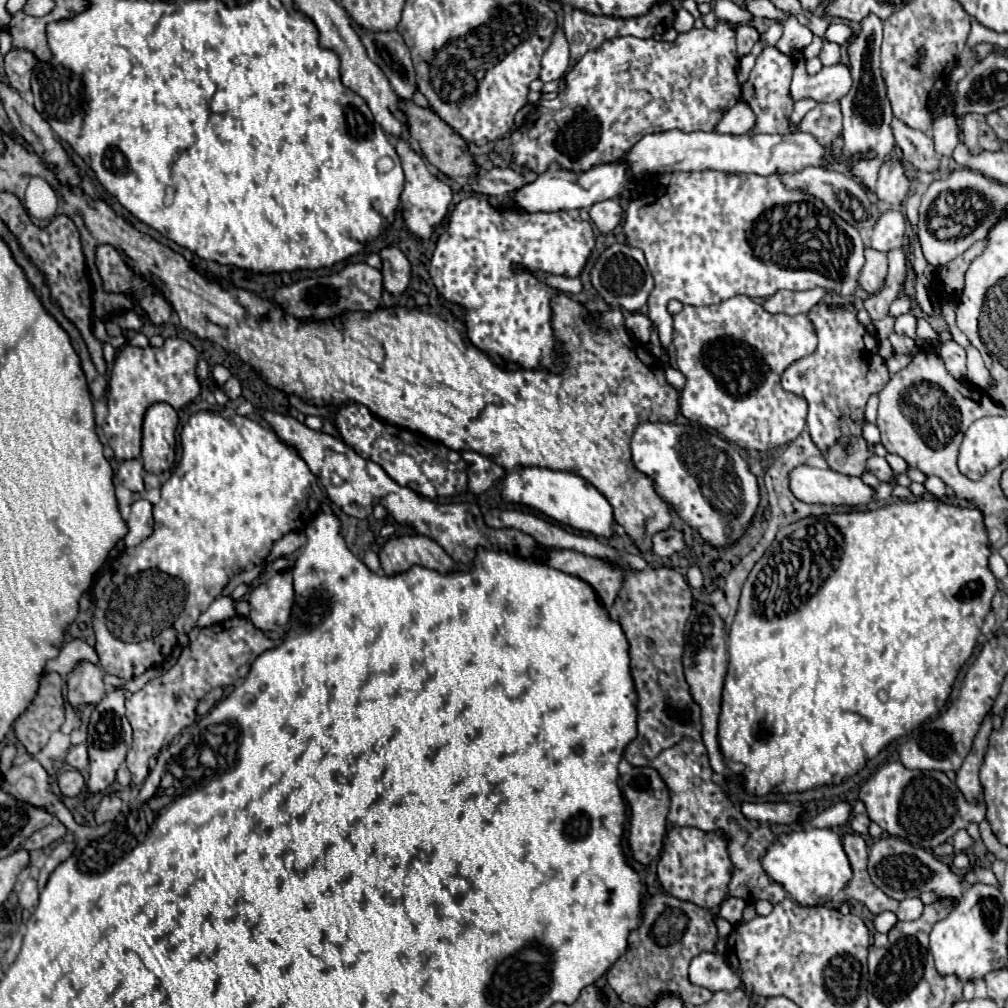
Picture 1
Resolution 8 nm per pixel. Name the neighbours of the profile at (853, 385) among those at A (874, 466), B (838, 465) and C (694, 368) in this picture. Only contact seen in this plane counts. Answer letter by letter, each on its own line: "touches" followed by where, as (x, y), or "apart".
A: apart
B: touches (841, 445)
C: touches (794, 362)

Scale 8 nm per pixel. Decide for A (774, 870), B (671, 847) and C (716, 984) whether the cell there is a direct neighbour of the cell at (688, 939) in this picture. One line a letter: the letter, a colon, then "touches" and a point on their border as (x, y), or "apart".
A: apart
B: touches (669, 894)
C: touches (688, 971)

